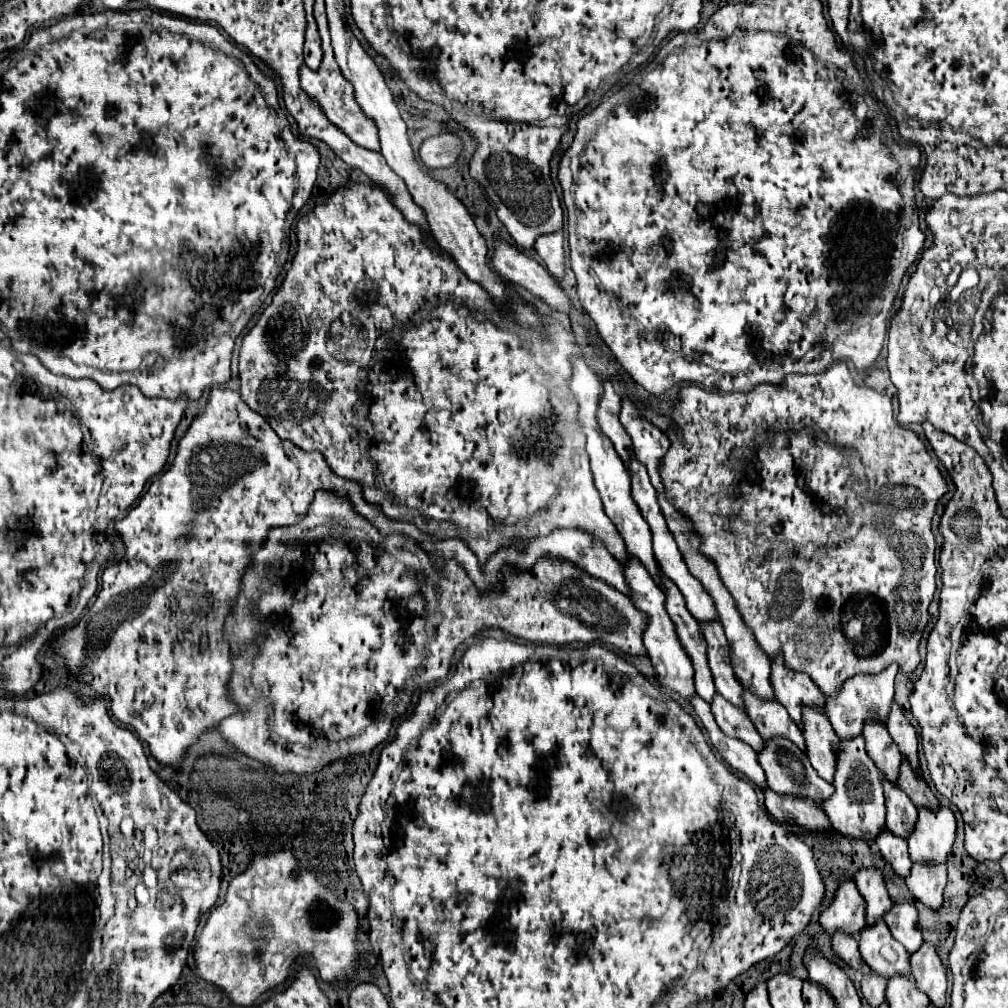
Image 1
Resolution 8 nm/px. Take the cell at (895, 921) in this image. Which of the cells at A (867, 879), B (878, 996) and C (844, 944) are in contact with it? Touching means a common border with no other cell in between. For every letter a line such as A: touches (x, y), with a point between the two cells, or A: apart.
A: touches (887, 910)
B: apart
C: apart

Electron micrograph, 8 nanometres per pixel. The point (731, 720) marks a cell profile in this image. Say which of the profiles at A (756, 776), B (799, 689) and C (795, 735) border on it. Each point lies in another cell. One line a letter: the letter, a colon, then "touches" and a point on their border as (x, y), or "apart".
A: touches (727, 734)
B: apart
C: touches (753, 724)

